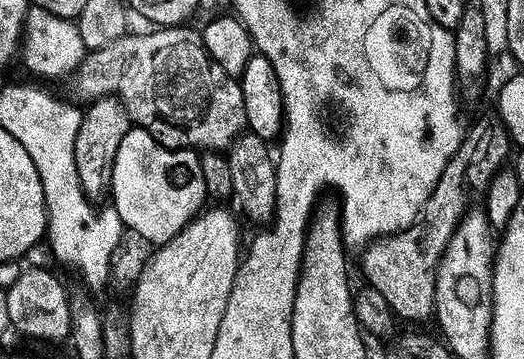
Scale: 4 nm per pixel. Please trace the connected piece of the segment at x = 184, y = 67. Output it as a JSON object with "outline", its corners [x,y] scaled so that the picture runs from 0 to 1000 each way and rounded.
{"outline":[[[355,70],[303,78],[284,100],[242,97],[208,123],[208,134],[176,139],[141,209],[139,231],[160,287],[189,273],[223,270],[239,290],[252,343],[281,362],[315,412],[374,418],[380,423],[439,421],[441,407],[473,359],[468,267],[458,231],[429,201],[422,178],[403,162],[378,81],[357,84]]]}

